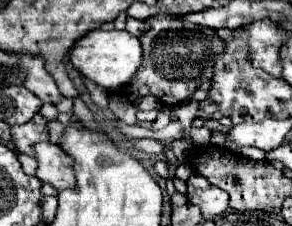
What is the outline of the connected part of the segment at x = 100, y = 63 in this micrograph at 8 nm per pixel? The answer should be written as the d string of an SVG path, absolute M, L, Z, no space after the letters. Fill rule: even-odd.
M97 28L75 42L75 46L71 48L71 62L85 78L109 92L115 92L123 88L141 66L141 44L139 38L129 34L127 30L119 32L115 28Z

